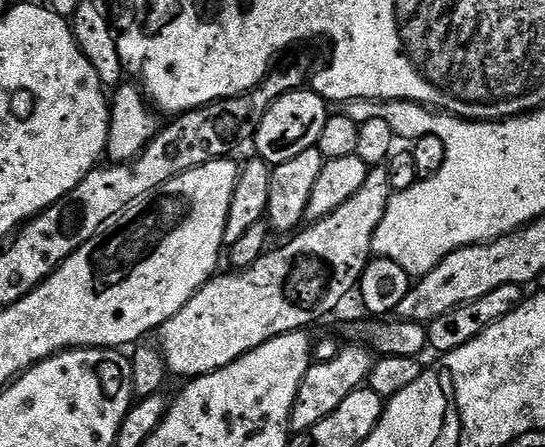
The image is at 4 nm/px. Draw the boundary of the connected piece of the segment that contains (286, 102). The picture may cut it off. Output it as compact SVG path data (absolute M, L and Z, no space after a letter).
M301 89L278 97L278 101L266 109L262 121L256 127L255 154L265 163L275 165L291 161L293 157L298 157L298 153L306 153L306 149L319 144L329 114L329 104L317 91Z

